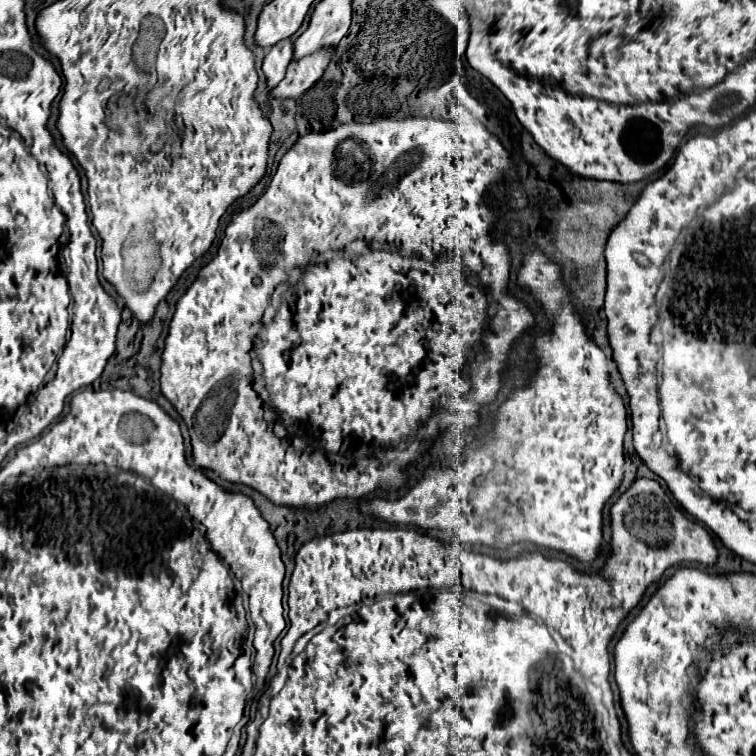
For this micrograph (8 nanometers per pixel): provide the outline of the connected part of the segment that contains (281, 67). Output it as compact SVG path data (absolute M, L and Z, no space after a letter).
M285 38L277 42L275 46L271 46L267 58L263 60L263 72L271 88L275 88L283 80L285 70L291 60L293 60L293 40L291 38Z

